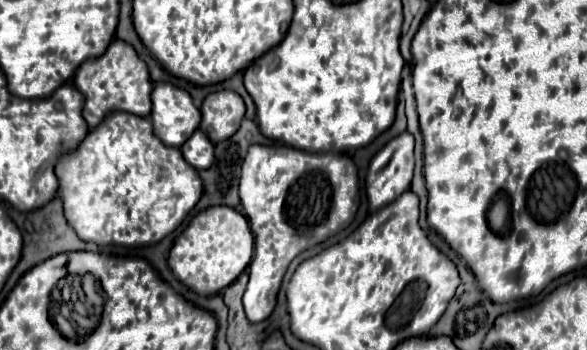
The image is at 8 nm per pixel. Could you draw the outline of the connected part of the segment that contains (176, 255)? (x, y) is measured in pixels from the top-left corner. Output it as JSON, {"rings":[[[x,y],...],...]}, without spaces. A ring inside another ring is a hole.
{"rings":[[[211,206],[199,212],[169,252],[169,268],[173,276],[201,296],[215,296],[233,284],[249,266],[253,256],[253,234],[243,214],[229,206]]]}

